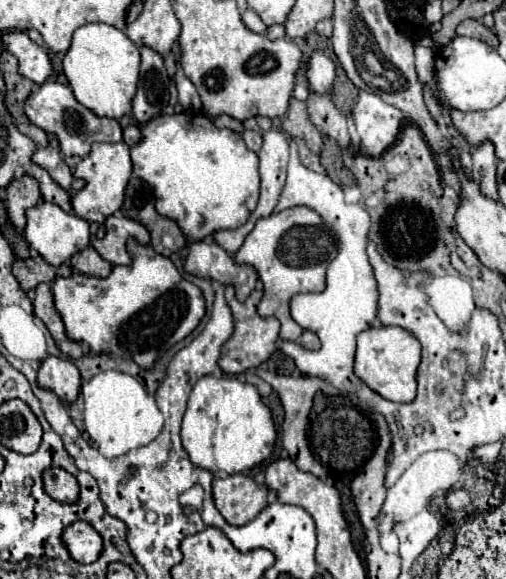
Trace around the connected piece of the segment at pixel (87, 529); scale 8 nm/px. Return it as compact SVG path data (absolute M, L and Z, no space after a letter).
M75 521L63 533L63 541L71 553L71 557L79 563L93 563L99 559L103 551L103 539L93 529L93 525L85 521Z

